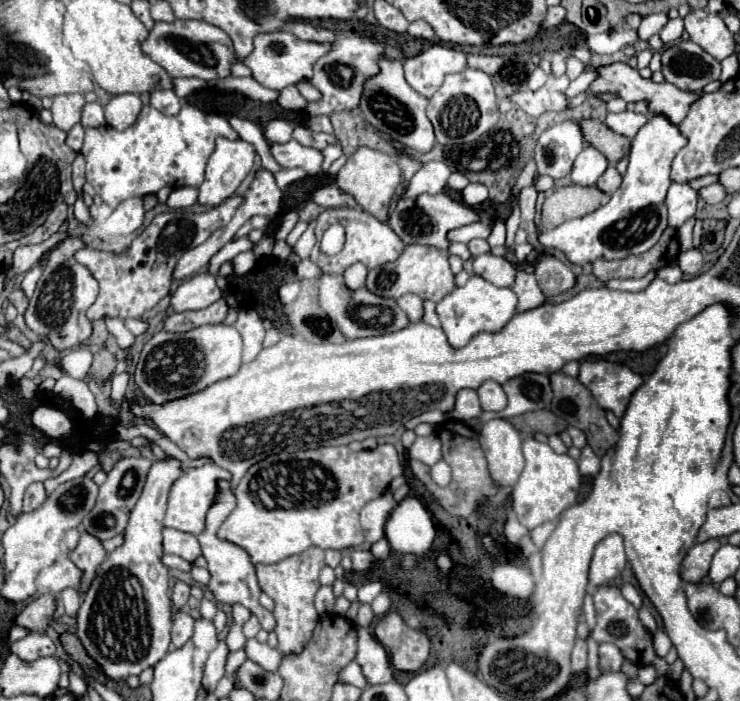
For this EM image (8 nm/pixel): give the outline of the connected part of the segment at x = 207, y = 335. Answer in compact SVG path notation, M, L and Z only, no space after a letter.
M212 324L198 326L182 334L158 332L142 348L136 370L134 384L146 396L146 400L164 404L168 400L204 390L206 386L234 376L242 366L242 338L234 326Z

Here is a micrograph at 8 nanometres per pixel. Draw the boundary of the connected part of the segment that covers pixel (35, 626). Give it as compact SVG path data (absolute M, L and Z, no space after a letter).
M42 594L36 600L32 600L20 614L16 614L14 624L30 630L30 632L44 632L46 626L52 620L56 602L52 594Z

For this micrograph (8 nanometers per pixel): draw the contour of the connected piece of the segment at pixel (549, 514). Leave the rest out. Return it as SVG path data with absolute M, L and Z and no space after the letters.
M528 436L522 442L522 450L526 468L512 490L512 510L516 512L518 520L532 530L544 522L558 520L558 516L576 502L580 490L580 472L576 460L572 460L568 454L556 454L548 444L538 442L534 436Z

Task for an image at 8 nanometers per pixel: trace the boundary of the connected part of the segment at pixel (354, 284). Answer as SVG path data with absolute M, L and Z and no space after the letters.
M352 264L346 272L344 272L344 280L346 280L346 286L352 288L352 290L358 290L358 288L364 288L366 286L366 276L368 276L368 270L364 268L364 264Z

